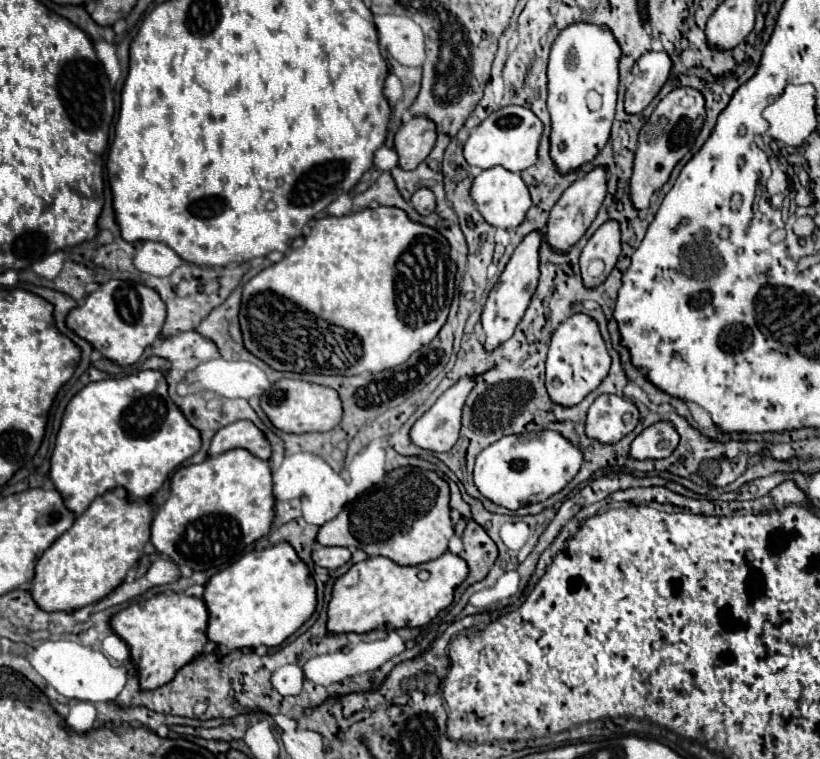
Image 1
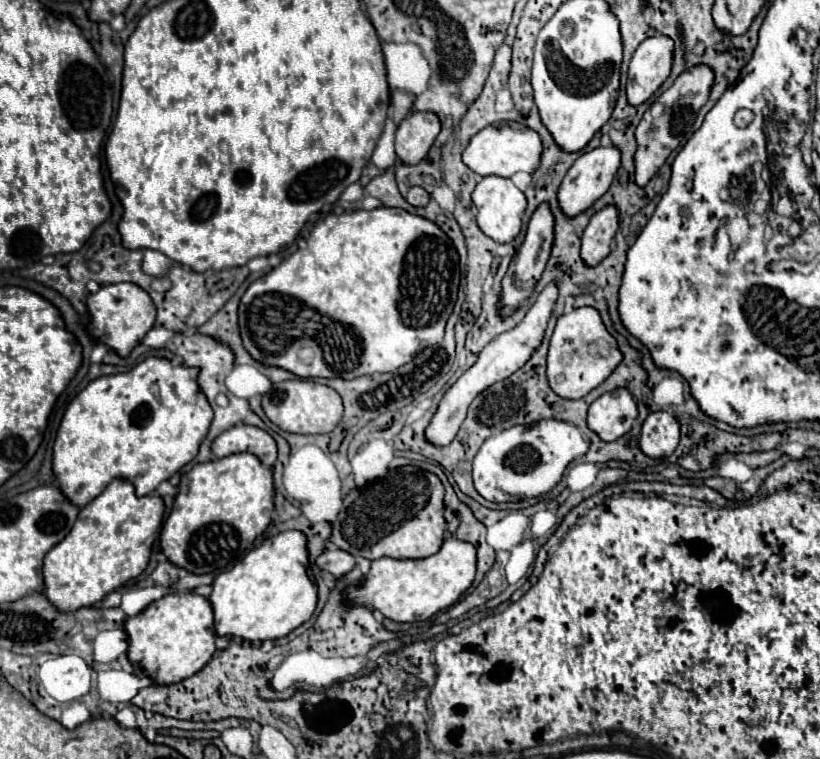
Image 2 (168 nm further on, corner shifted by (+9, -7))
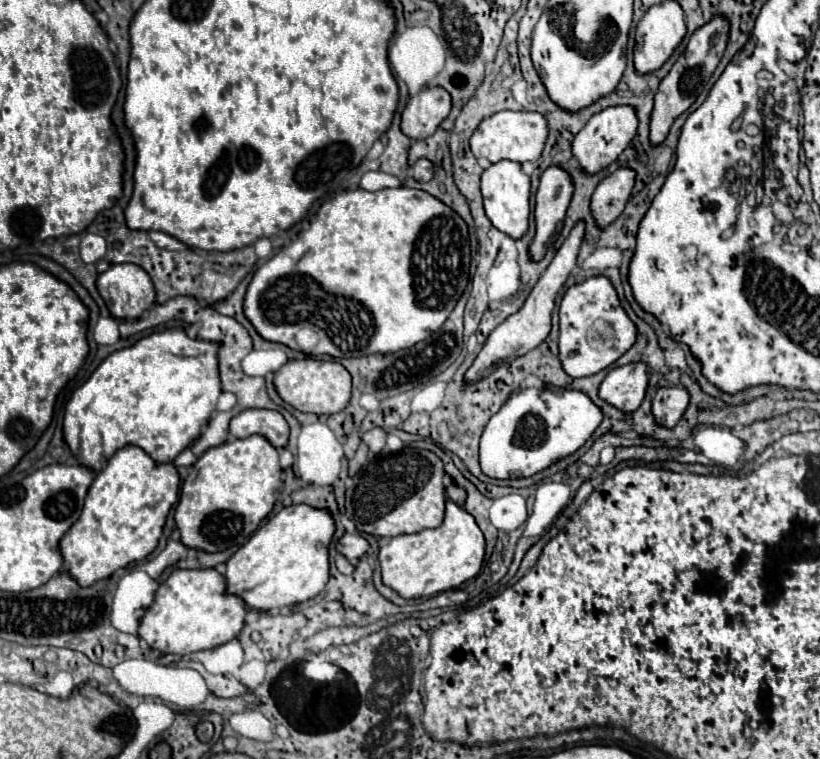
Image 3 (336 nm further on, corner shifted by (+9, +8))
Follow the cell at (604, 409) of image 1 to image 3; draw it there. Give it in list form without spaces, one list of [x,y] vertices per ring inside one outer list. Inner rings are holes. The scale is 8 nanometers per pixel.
[[[632,362],[612,368],[600,384],[600,398],[622,412],[634,412],[646,394],[648,366]]]

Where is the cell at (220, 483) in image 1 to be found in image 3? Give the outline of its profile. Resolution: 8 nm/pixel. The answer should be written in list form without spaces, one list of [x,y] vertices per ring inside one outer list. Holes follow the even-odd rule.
[[[256,434],[244,440],[232,440],[210,448],[202,458],[198,458],[182,484],[180,502],[174,514],[176,526],[182,534],[182,542],[188,548],[204,552],[222,552],[234,546],[240,548],[274,508],[274,502],[280,494],[280,484],[282,468],[278,464],[278,452],[264,436]],[[218,454],[238,456],[236,460],[232,460],[232,456],[224,460]],[[234,462],[244,466],[238,466],[238,470],[234,470]]]

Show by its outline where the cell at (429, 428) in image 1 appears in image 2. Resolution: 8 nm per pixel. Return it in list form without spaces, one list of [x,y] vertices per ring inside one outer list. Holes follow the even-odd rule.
[[[554,283],[546,285],[544,291],[538,295],[536,303],[530,307],[530,311],[526,313],[526,317],[510,331],[498,335],[494,341],[490,341],[478,355],[478,361],[466,369],[458,381],[444,393],[434,417],[430,419],[426,431],[424,431],[424,439],[434,445],[434,447],[446,447],[452,443],[452,439],[456,437],[458,433],[458,427],[462,425],[464,417],[466,417],[466,409],[468,405],[472,403],[472,399],[482,393],[484,389],[488,389],[490,385],[510,377],[514,371],[518,371],[518,367],[522,367],[522,363],[526,363],[526,359],[530,359],[530,353],[534,351],[534,347],[538,347],[538,343],[542,341],[542,335],[544,335],[544,329],[546,329],[546,323],[550,319],[550,313],[552,313],[552,307],[556,303],[556,297],[558,297],[558,289],[554,287]]]

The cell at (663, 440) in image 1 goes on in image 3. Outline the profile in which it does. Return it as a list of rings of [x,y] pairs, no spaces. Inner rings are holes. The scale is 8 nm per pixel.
[[[668,386],[668,388],[658,388],[654,400],[652,400],[652,414],[658,420],[658,424],[672,428],[688,408],[690,394],[684,386]]]

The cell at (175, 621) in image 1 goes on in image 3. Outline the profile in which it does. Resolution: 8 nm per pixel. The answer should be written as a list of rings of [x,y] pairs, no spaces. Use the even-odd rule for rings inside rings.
[[[174,570],[168,580],[160,584],[154,604],[140,620],[138,634],[150,648],[162,654],[186,656],[236,638],[244,628],[246,614],[248,608],[244,600],[226,592],[226,578],[218,570]]]

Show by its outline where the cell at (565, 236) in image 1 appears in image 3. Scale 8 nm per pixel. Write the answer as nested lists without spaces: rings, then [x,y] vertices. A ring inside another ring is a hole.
[[[632,106],[604,108],[602,112],[594,114],[574,138],[574,156],[578,158],[582,168],[586,168],[586,172],[600,172],[610,162],[614,162],[620,156],[620,152],[630,144],[630,140],[636,134],[636,128],[638,128],[638,118]]]

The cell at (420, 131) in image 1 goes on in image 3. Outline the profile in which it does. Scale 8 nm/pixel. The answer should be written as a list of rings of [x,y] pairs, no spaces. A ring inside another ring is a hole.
[[[424,88],[414,94],[402,112],[402,132],[412,140],[428,138],[450,114],[452,98],[440,88]]]

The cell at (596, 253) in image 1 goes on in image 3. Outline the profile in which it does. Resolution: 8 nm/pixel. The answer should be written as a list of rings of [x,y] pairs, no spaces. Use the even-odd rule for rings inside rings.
[[[618,168],[598,184],[592,196],[592,212],[600,228],[612,224],[622,214],[634,188],[634,178],[636,172],[632,168]]]

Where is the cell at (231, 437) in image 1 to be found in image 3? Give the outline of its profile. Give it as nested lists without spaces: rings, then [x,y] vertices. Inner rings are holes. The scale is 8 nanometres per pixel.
[[[244,410],[230,420],[230,434],[234,438],[260,434],[266,436],[274,448],[284,448],[288,444],[290,428],[278,410]]]

